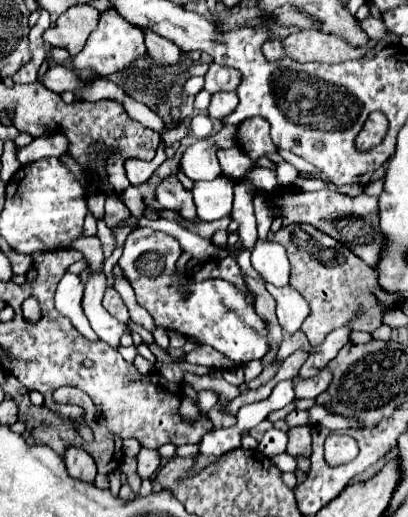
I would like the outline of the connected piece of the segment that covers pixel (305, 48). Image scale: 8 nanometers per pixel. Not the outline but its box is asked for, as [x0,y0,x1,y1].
[262,29,364,63]

